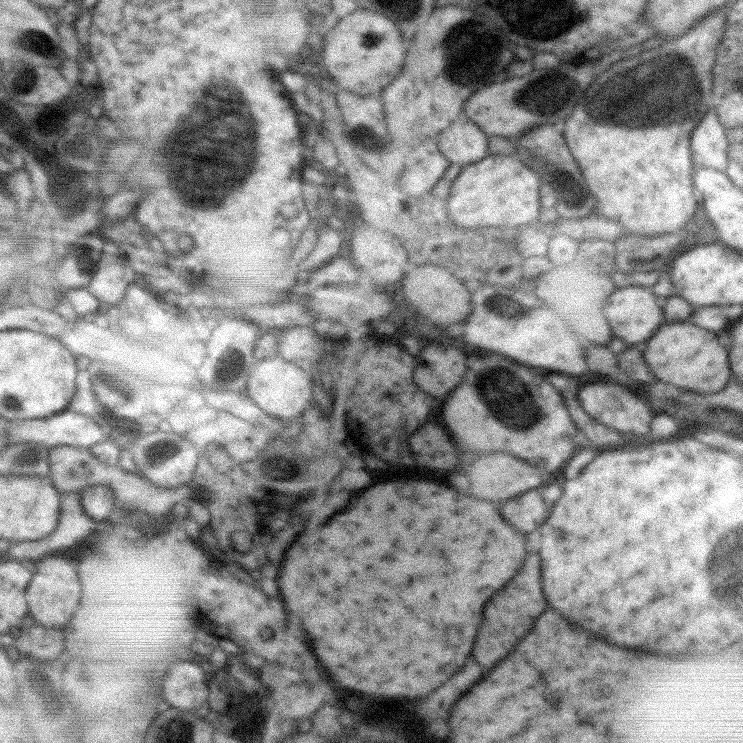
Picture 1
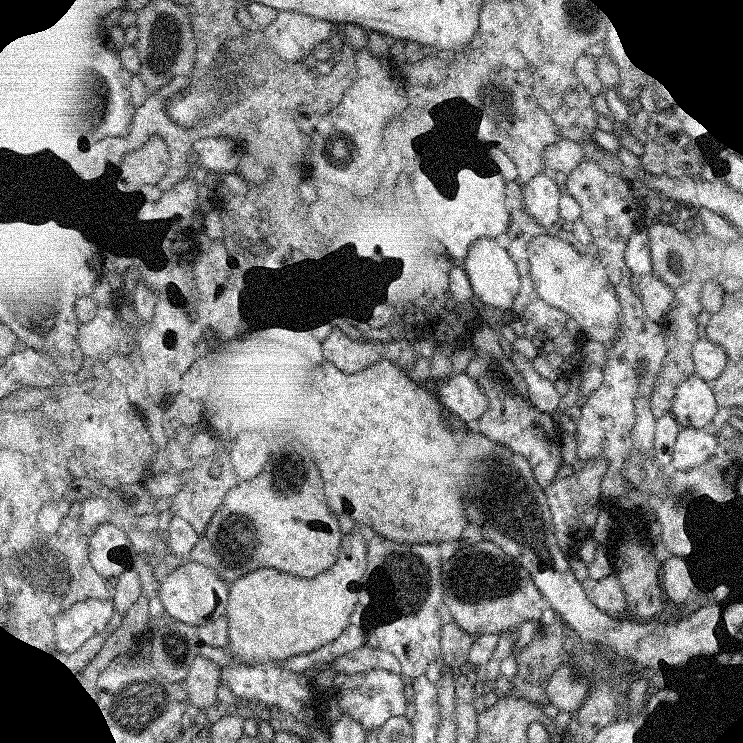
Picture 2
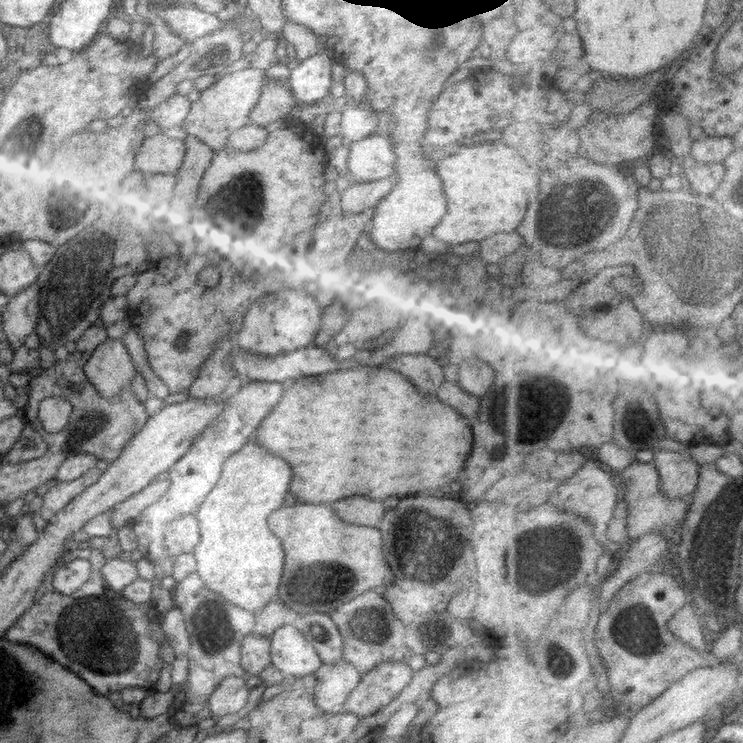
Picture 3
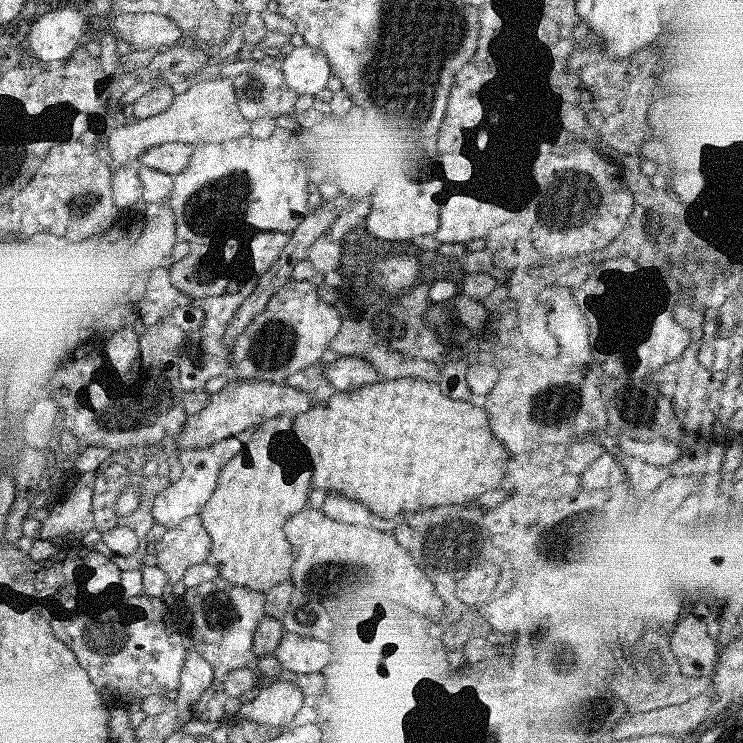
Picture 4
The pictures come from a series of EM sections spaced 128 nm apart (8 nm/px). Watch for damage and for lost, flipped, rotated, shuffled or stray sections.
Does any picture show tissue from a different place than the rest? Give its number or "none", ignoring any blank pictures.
1

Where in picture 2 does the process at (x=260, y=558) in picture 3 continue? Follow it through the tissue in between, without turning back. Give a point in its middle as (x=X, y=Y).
(x=274, y=617)

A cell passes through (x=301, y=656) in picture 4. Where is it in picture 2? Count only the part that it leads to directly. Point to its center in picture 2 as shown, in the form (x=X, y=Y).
(x=194, y=594)

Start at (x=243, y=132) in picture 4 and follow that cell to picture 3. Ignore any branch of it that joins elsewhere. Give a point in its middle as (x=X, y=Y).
(x=223, y=108)

